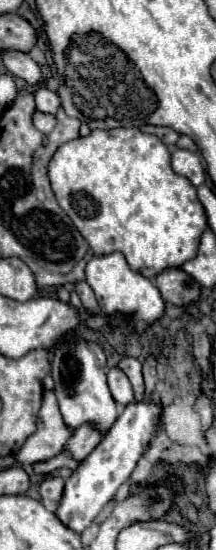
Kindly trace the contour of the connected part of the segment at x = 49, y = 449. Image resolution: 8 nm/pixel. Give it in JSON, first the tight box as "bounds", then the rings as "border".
{"bounds":[16,391,70,465],"border":[[[46,391],[42,399],[42,409],[38,413],[38,429],[22,449],[16,453],[16,461],[22,465],[34,465],[40,461],[48,461],[64,451],[70,435],[70,427],[62,423],[62,415],[58,411],[58,399],[54,391]]]}

